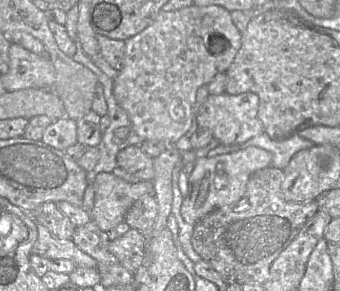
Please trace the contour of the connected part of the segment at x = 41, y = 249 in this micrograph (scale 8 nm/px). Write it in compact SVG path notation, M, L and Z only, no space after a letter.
M36 223L38 236L32 247L32 253L47 259L68 259L76 266L96 268L94 258L80 250L71 239L53 236L43 225Z

